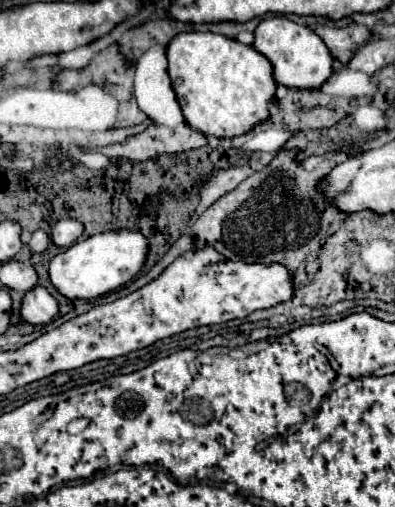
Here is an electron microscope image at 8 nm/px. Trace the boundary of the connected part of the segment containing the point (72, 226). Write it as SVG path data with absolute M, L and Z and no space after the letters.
M63 218L59 220L53 230L51 230L51 240L57 246L71 246L73 242L77 242L77 238L83 234L83 224L79 220L73 218Z

